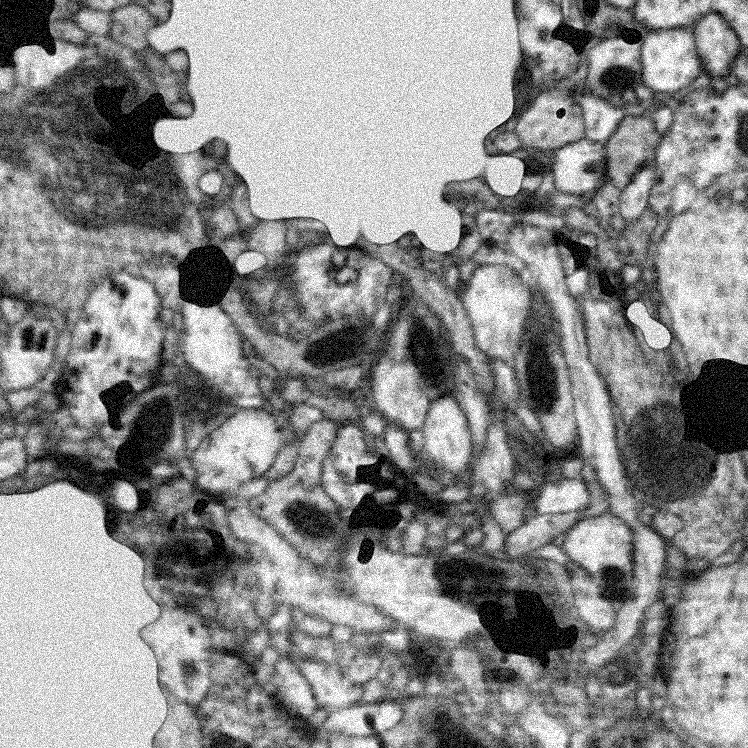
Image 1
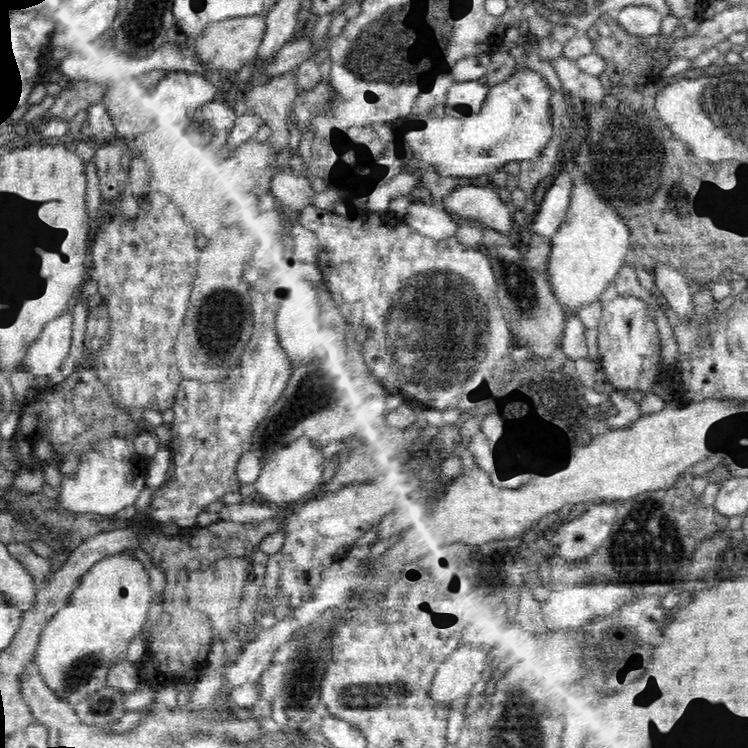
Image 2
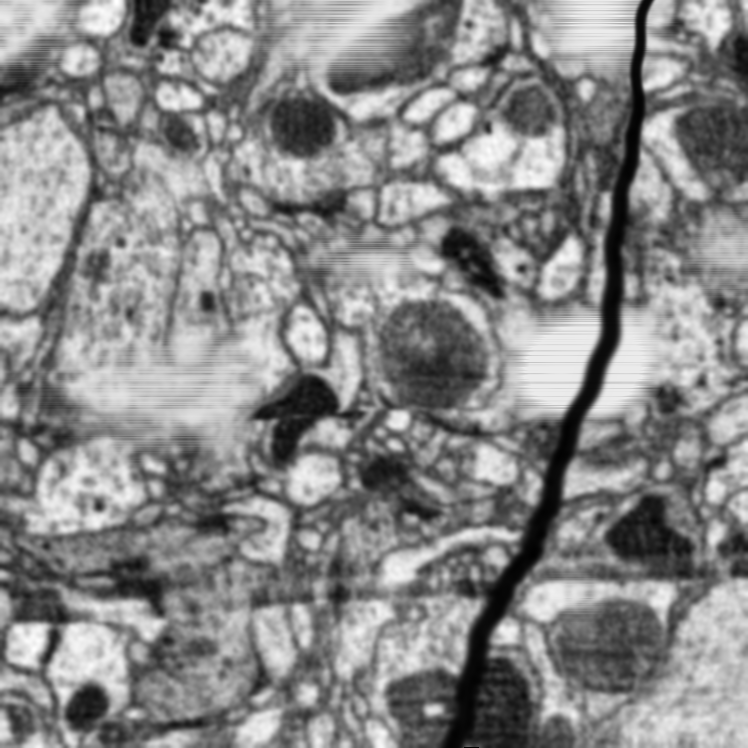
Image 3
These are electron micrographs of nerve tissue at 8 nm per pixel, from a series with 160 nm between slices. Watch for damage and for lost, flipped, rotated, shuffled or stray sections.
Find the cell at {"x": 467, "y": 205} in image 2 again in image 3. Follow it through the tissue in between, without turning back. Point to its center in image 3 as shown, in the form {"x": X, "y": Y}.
{"x": 514, "y": 262}

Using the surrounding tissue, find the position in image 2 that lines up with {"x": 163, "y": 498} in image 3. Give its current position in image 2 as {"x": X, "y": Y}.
{"x": 152, "y": 500}

